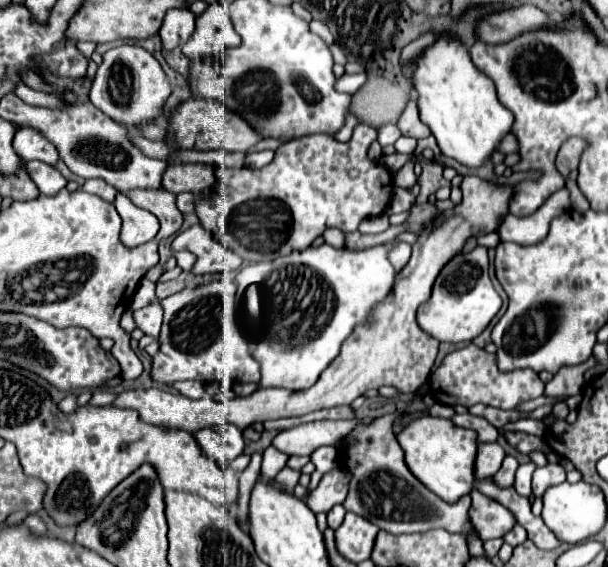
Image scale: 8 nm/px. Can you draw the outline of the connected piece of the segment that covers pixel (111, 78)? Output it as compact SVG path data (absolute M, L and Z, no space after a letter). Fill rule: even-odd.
M119 45L109 49L103 55L103 63L97 69L93 87L89 91L91 103L123 125L139 125L151 121L161 113L161 107L169 95L171 87L159 61L139 45Z

